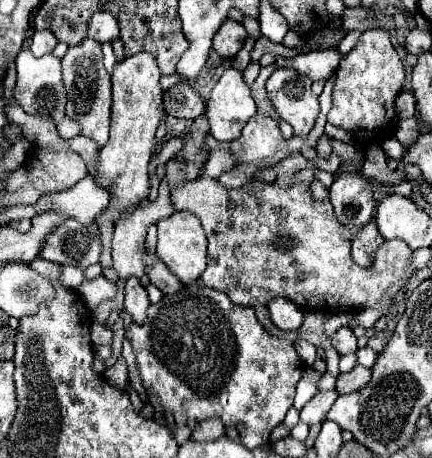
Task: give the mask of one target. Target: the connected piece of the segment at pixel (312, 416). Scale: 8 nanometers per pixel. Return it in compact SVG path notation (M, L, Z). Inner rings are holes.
M319 391L303 409L301 409L301 421L307 425L317 425L325 421L325 415L333 407L337 399L337 391Z

